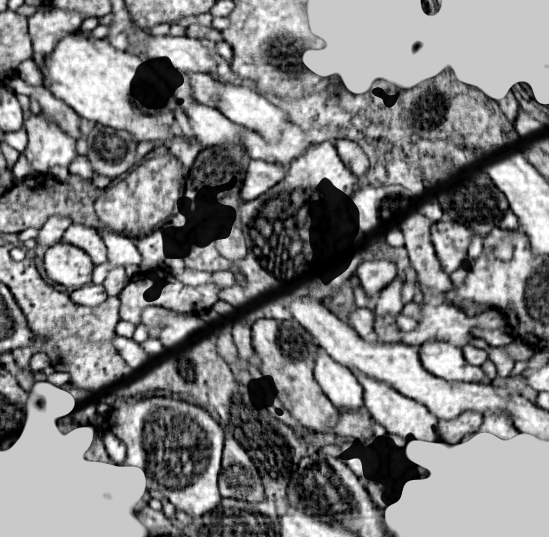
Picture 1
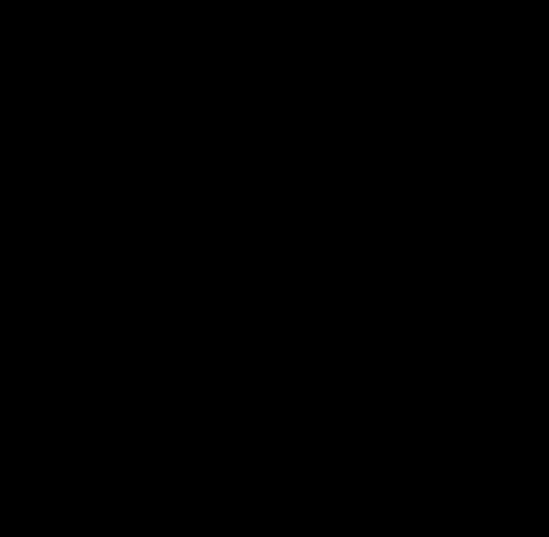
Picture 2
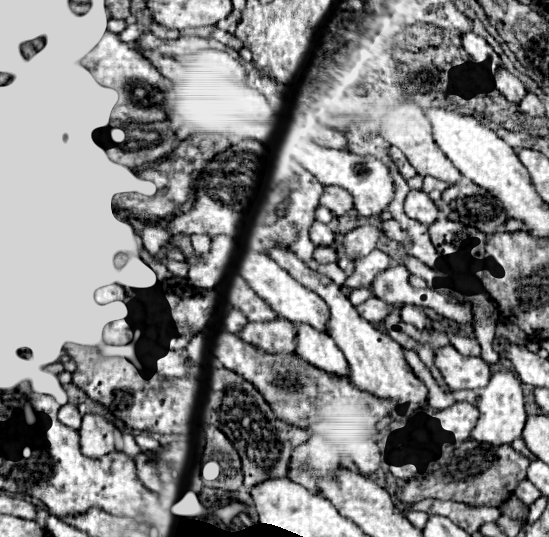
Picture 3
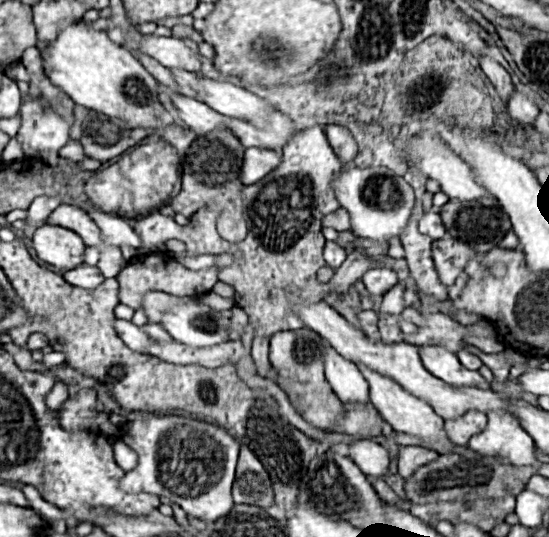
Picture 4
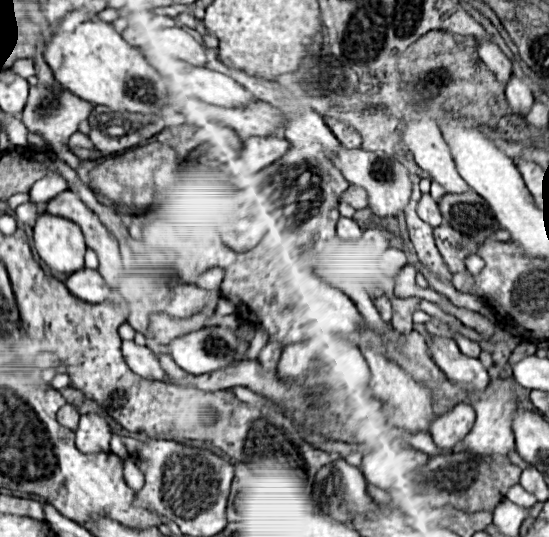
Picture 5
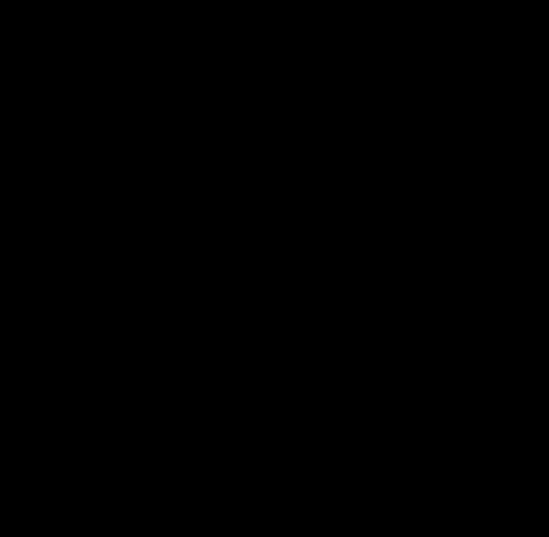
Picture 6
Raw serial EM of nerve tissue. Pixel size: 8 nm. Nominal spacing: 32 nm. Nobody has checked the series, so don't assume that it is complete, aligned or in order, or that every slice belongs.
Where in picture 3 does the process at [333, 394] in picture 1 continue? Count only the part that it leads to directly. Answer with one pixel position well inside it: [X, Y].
[318, 348]

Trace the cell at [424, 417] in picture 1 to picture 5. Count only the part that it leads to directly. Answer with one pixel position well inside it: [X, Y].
[409, 404]

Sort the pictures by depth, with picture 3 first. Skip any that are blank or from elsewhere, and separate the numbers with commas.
3, 5, 4, 1

